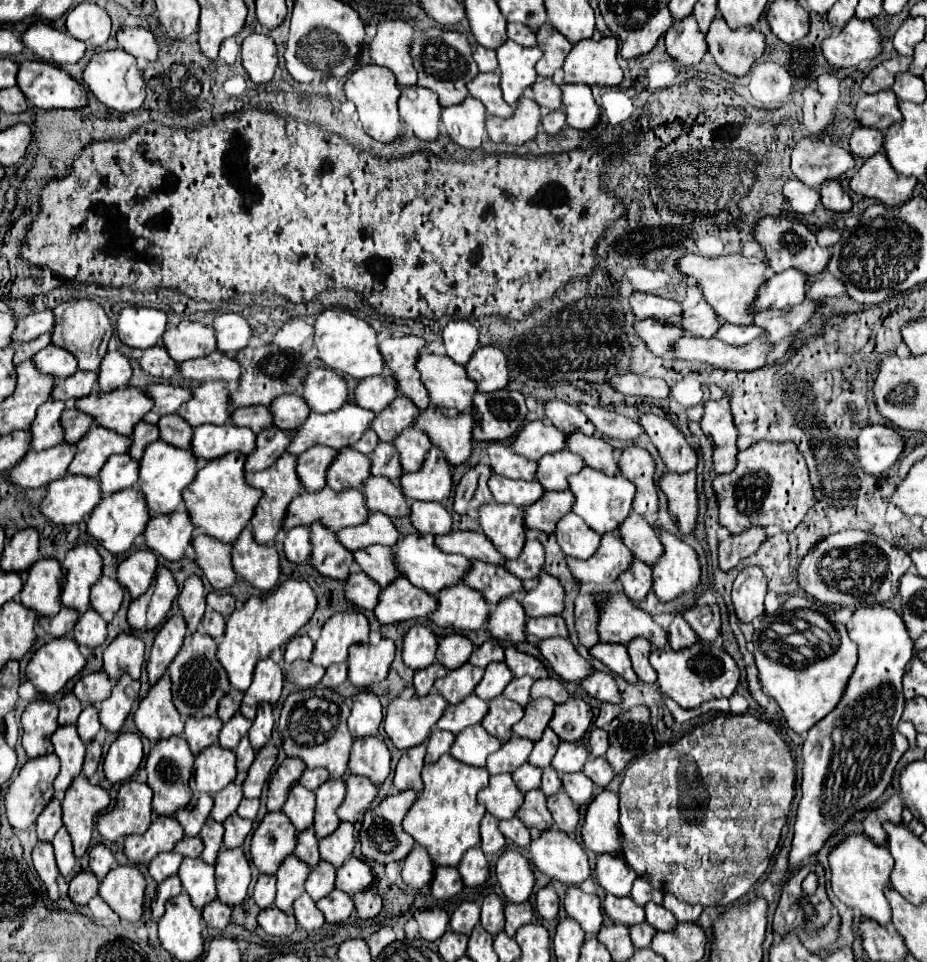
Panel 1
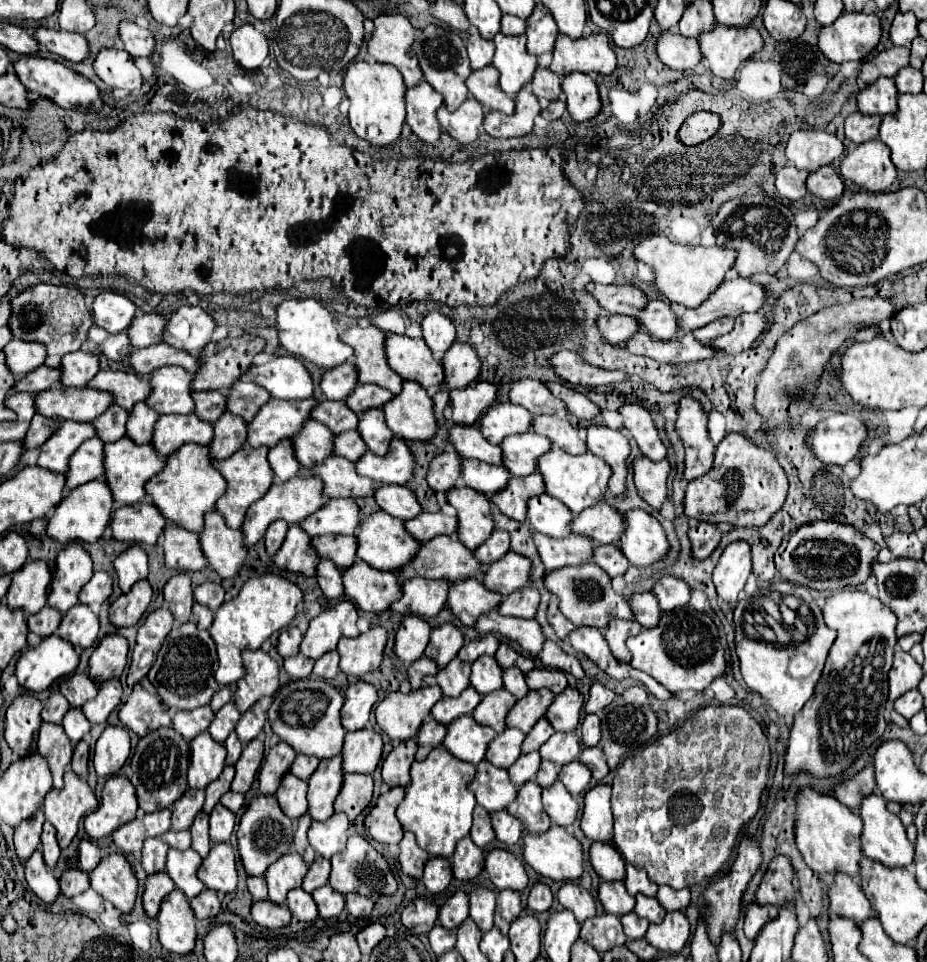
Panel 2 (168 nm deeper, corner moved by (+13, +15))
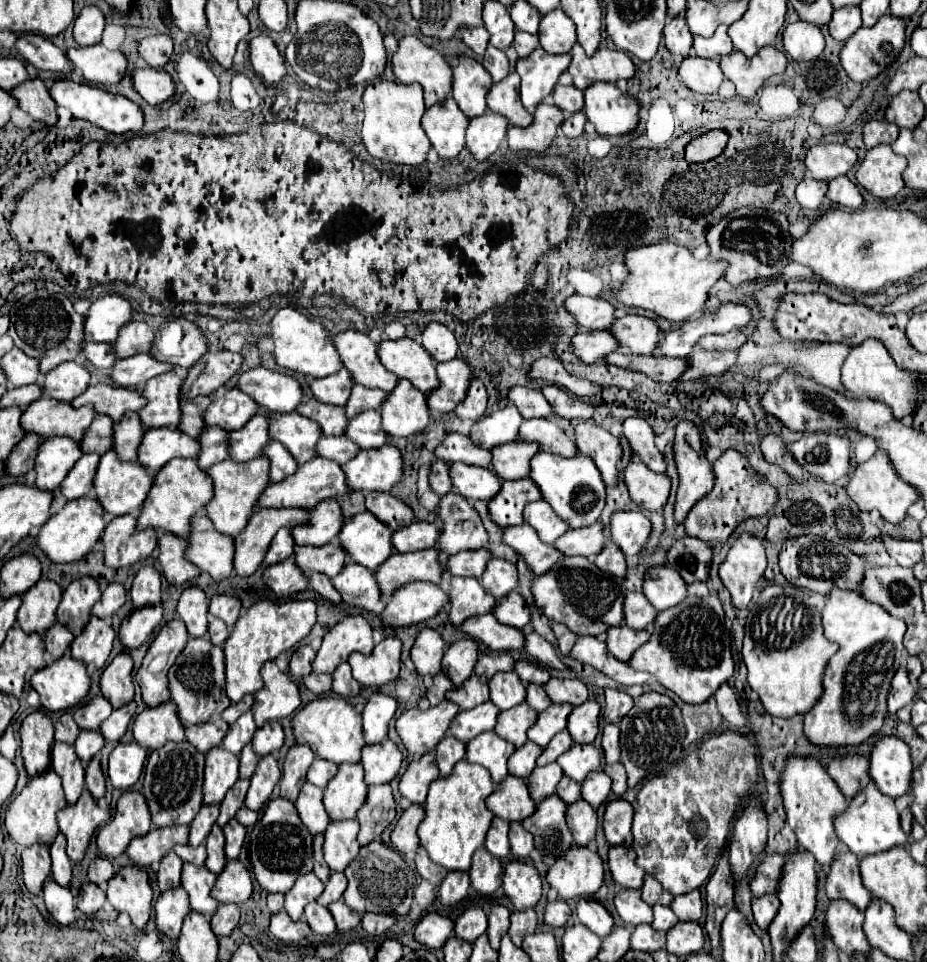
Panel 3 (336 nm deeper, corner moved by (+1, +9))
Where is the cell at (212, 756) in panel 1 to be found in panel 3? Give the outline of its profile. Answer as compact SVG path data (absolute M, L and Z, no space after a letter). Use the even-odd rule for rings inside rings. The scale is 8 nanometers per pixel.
M217 746L207 754L203 796L205 804L219 804L239 778L239 758Z

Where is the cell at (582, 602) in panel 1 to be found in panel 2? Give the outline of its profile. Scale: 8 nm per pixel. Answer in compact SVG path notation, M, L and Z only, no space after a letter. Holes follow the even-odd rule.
M551 598L551 602L549 602L549 614L547 614L547 618L549 618L551 626L555 628L555 632L557 632L557 636L559 636L561 640L567 638L569 632L575 628L575 626L559 612L559 600L555 600L555 598Z

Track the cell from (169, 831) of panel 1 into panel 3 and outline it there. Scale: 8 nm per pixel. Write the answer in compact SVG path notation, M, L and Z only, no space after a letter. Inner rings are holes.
M169 826L133 838L127 846L127 856L141 868L149 868L173 850L175 844L189 844L189 826Z

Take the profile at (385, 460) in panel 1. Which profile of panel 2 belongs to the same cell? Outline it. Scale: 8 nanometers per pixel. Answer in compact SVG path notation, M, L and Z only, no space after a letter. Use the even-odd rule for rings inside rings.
M351 430L351 432L343 432L343 434L335 436L335 450L333 450L333 454L355 462L365 452L367 452L367 444L363 444L363 438L359 436L359 430Z

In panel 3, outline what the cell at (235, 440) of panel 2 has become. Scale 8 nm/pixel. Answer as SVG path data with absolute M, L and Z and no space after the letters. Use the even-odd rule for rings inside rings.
M207 426L203 430L203 434L197 436L199 442L199 458L197 458L197 466L201 470L207 470L211 464L221 462L227 458L227 434L225 430L217 428L217 426Z

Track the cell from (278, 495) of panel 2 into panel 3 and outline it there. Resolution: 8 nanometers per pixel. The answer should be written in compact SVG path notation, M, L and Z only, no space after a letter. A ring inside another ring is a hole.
M265 508L257 510L247 522L243 534L233 538L235 542L235 574L251 576L263 562L269 542L279 528L293 528L299 522L307 522L307 510L303 508Z

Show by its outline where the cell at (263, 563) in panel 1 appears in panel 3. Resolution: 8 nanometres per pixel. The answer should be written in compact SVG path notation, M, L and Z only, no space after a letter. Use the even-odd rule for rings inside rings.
M205 514L191 518L185 558L207 572L213 580L223 580L233 574L235 544L227 534L219 534Z

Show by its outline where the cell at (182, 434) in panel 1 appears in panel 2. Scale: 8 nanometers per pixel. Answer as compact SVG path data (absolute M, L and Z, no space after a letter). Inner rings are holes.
M145 402L135 404L127 420L127 436L137 444L149 444L153 436L155 420L159 420L159 414L151 412L151 408L147 408Z

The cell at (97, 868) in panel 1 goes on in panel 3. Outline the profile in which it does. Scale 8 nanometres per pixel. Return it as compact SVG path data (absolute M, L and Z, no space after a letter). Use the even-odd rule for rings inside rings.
M97 856L89 864L89 874L87 874L89 882L93 882L97 886L105 886L113 876L115 876L115 866L113 866L111 860L107 860L103 856Z

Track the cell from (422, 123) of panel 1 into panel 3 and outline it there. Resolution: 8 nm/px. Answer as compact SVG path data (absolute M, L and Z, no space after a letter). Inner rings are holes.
M451 96L443 104L429 108L421 120L431 146L445 160L459 156L459 152L465 148L467 122L467 116L459 110Z

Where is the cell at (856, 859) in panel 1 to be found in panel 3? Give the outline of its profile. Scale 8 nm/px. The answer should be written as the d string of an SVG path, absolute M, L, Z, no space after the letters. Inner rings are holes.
M789 756L779 778L779 790L787 822L797 834L797 844L809 850L821 866L829 866L839 846L833 818L837 812L843 812L847 808L847 798L835 786L835 782L827 774L827 770L819 764L819 760L815 760L813 756Z

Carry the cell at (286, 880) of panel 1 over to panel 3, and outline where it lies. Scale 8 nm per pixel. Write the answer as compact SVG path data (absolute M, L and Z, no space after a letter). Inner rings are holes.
M311 872L311 874L303 874L301 878L297 878L295 886L285 892L285 910L293 920L301 920L303 916L303 908L317 900L319 894L323 892L323 882Z

